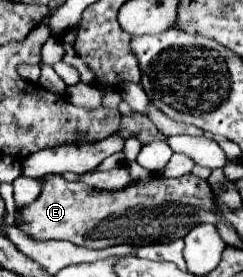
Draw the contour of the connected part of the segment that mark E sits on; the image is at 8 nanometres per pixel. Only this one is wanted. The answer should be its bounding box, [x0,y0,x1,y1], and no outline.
[17,173,221,249]

